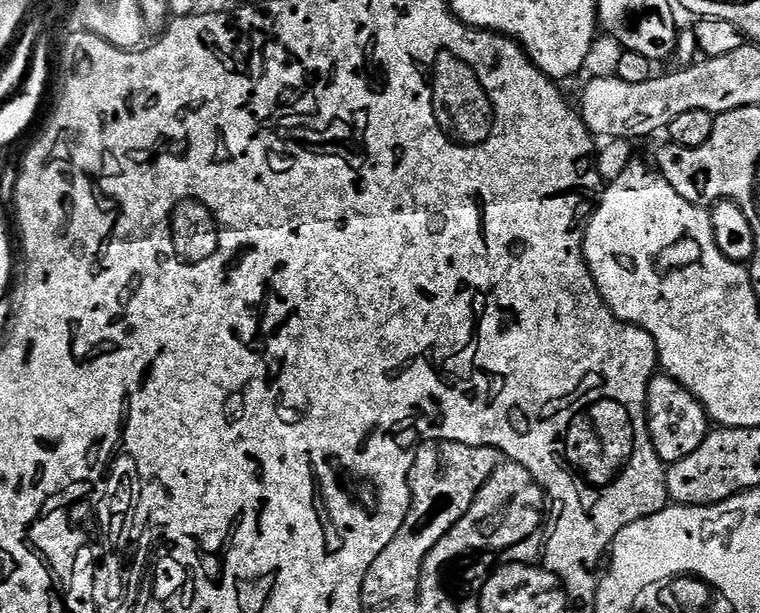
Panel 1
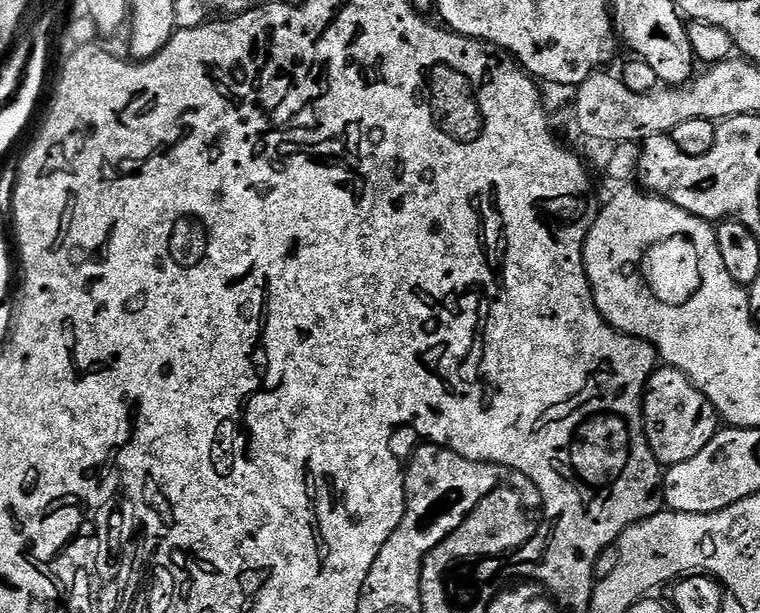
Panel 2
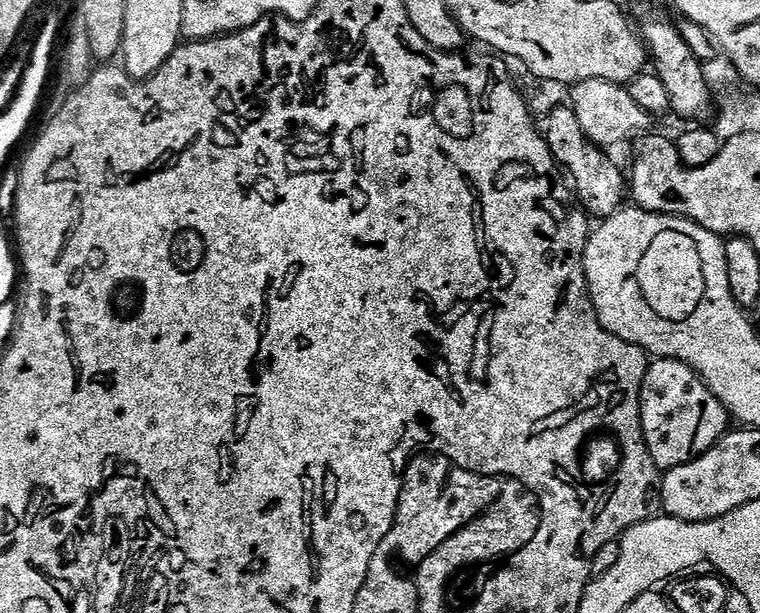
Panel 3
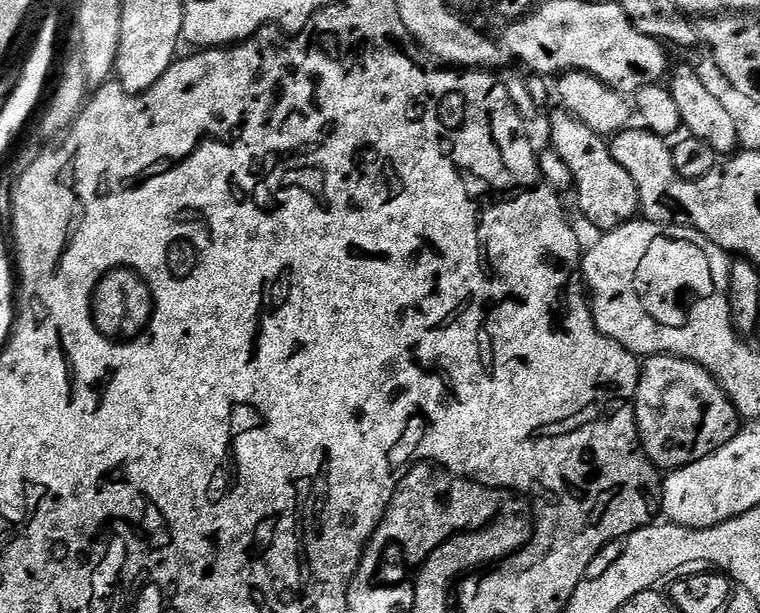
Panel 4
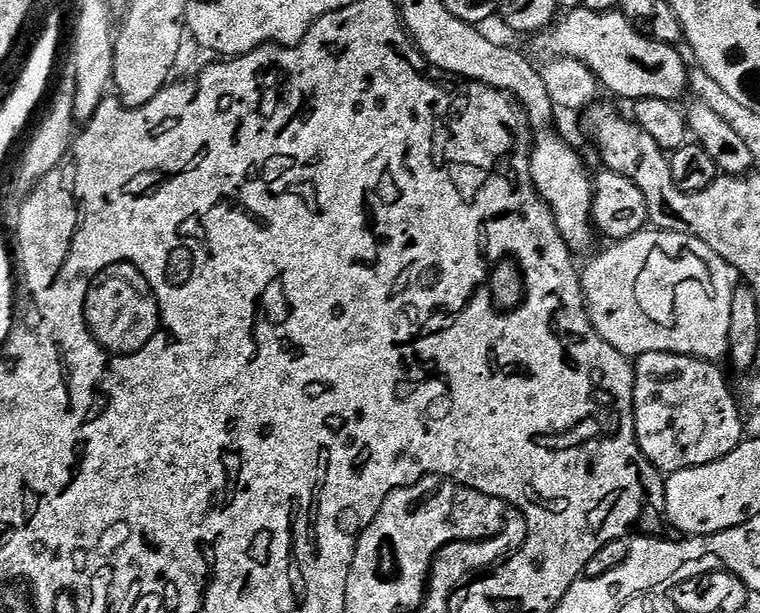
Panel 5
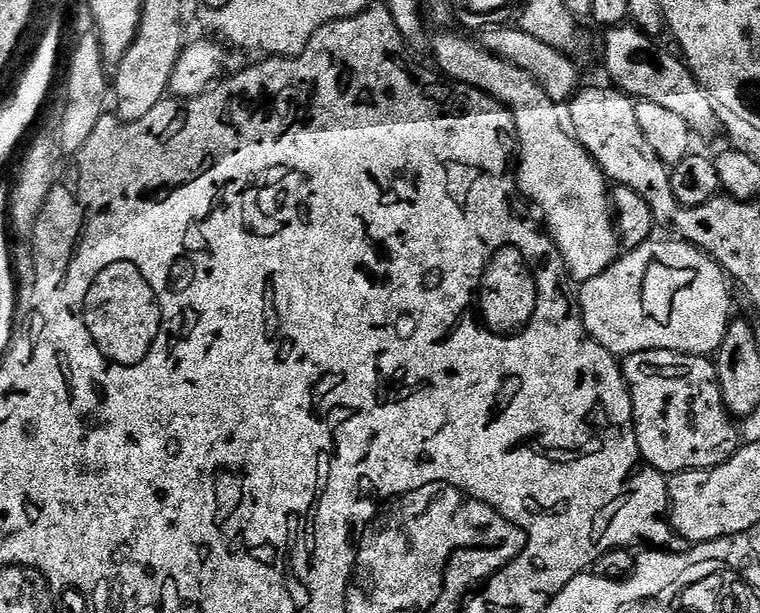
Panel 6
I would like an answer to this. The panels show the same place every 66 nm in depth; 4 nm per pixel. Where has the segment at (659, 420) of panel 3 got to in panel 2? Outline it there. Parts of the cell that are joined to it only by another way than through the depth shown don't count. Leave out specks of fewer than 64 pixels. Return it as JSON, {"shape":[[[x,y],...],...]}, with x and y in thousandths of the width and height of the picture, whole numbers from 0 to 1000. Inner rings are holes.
{"shape":[[[883,597],[864,599],[847,641],[847,705],[858,729],[863,750],[871,760],[908,754],[918,734],[924,734],[942,711],[950,687],[942,677],[942,666],[913,630],[911,618]]]}

